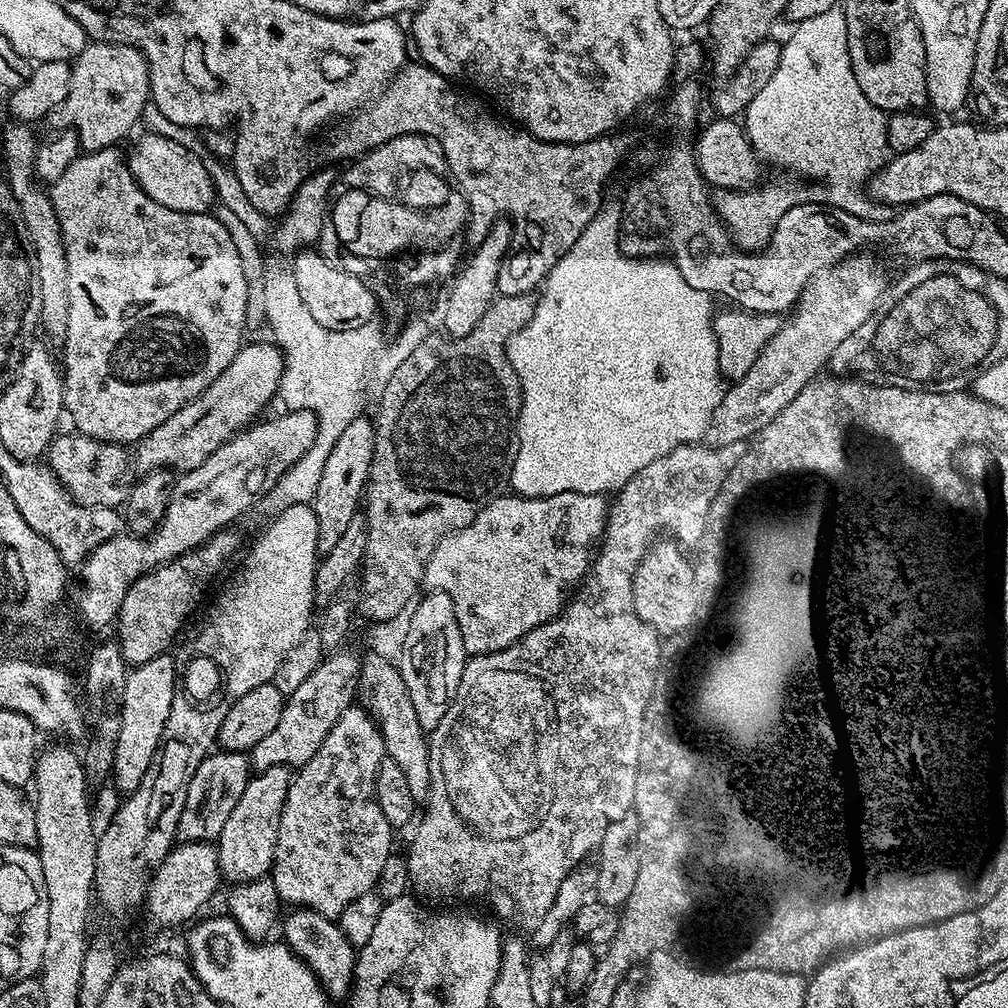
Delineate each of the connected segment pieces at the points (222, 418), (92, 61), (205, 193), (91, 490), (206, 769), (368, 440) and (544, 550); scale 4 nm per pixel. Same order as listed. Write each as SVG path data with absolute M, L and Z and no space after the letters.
M245 343L238 350L234 362L222 370L222 374L198 399L170 414L162 426L135 445L136 464L141 468L141 473L175 470L183 474L202 466L202 462L206 462L206 458L210 458L218 446L222 446L245 426L251 425L261 415L259 412L272 399L277 399L284 373L284 358L275 343L267 343Z
M88 42L71 66L70 94L52 111L51 119L75 132L85 153L119 145L119 140L141 123L143 106L150 100L148 64L143 54L129 44Z
M144 134L140 140L140 145L136 148L132 160L130 156L130 167L132 175L136 177L140 188L154 202L166 206L166 210L178 210L179 212L208 212L217 203L215 186L208 173L209 165L200 160L185 146L180 146L176 140L170 138Z
M71 434L72 436L57 435L48 445L46 463L56 475L58 482L69 493L71 499L82 507L110 507L119 509L126 500L126 488L120 483L124 480L124 452L118 444L107 444L105 440L95 440L89 436Z
M216 750L208 755L198 770L194 770L194 778L190 778L186 806L182 810L182 818L178 818L176 840L185 844L219 841L222 826L226 826L230 810L238 806L238 798L242 798L242 790L246 790L249 779L250 760L245 753Z
M357 418L342 430L338 442L334 442L334 450L326 458L326 466L322 466L322 474L318 478L316 499L310 506L318 520L318 534L320 547L327 550L342 538L346 526L350 526L352 519L358 515L362 504L364 489L368 483L368 471L372 465L372 451L376 430L371 419Z
M501 494L480 511L470 526L438 542L424 567L422 584L425 589L445 592L450 602L454 602L462 638L476 648L472 656L482 655L480 648L491 648L494 652L503 650L500 644L512 646L508 640L518 644L525 636L520 628L532 631L547 622L544 616L560 615L565 603L560 596L560 584L564 584L568 576L583 577L590 567L584 562L584 556L580 556L580 544L588 544L588 532L592 532L592 528L584 528L584 524L600 524L600 512L596 512L596 516L572 512L572 520L568 520L568 496L533 498Z

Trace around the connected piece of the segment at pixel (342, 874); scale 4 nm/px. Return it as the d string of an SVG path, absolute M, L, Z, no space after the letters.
M356 711L345 712L334 730L326 734L326 742L322 742L318 754L302 765L288 787L270 873L270 879L285 905L339 914L354 898L373 891L379 885L382 866L386 866L386 858L393 855L394 830L376 801L378 766L386 759L384 740L375 723L363 711Z

